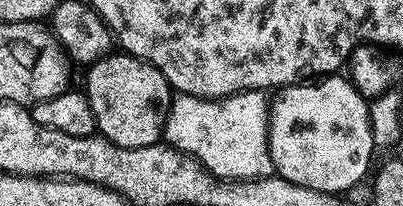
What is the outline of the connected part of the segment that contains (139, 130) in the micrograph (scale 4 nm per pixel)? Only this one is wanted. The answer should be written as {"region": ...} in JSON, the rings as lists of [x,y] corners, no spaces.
{"region":[[[111,54],[102,60],[94,61],[89,65],[87,72],[90,73],[86,76],[84,91],[92,106],[92,112],[96,114],[98,132],[101,135],[116,142],[116,146],[128,146],[129,148],[152,146],[163,139],[166,131],[166,119],[170,113],[172,89],[159,68],[129,54]]]}

